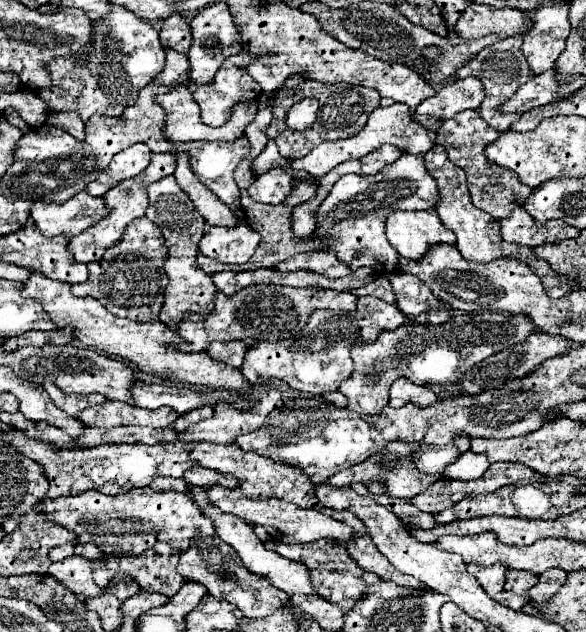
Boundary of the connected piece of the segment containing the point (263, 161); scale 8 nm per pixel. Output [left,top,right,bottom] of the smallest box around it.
[253,139,289,175]

